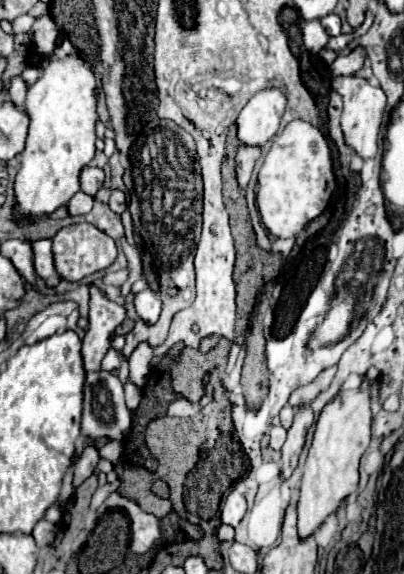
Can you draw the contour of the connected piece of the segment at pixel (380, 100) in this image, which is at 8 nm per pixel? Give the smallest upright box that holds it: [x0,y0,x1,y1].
[332,77,386,159]

